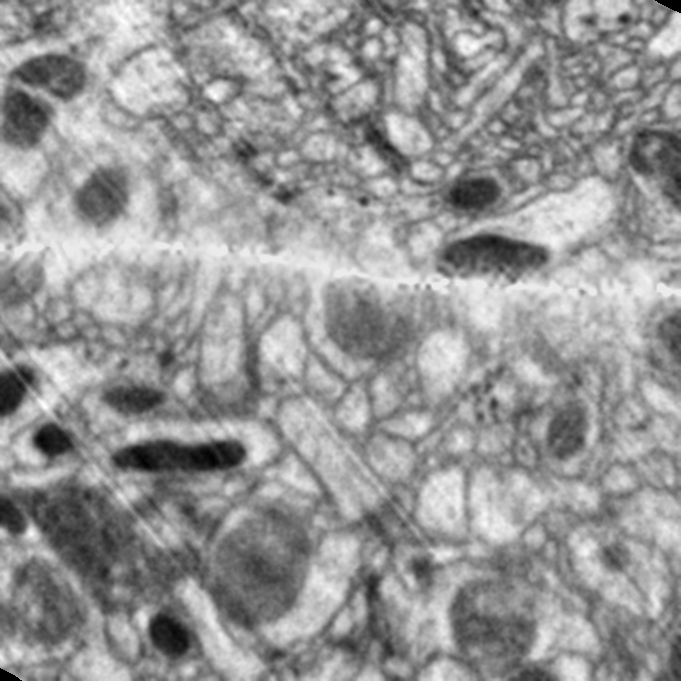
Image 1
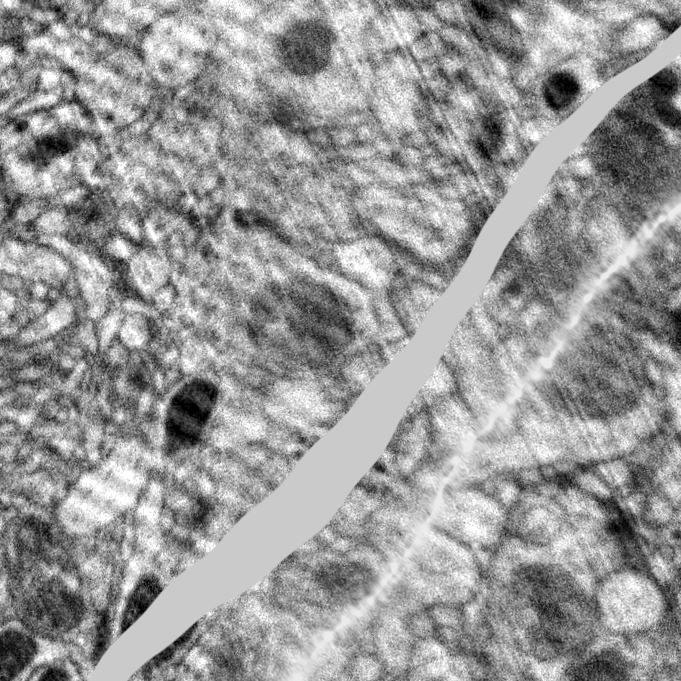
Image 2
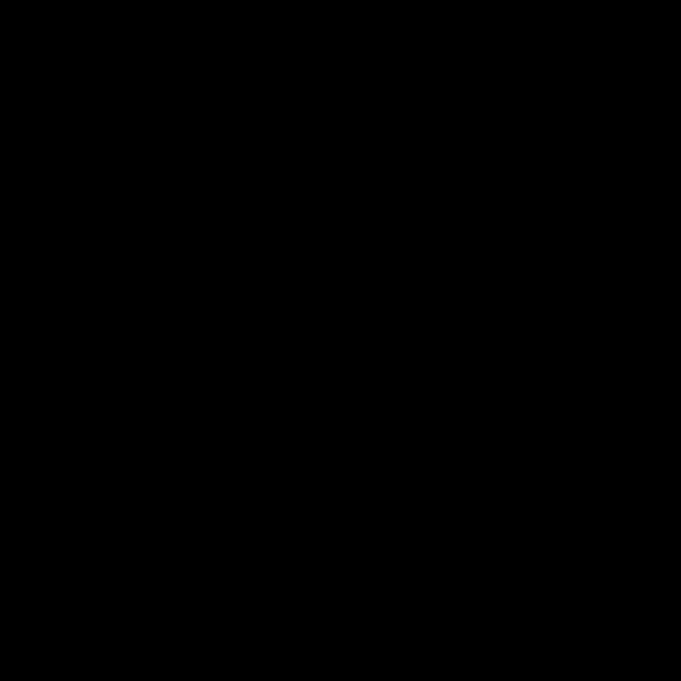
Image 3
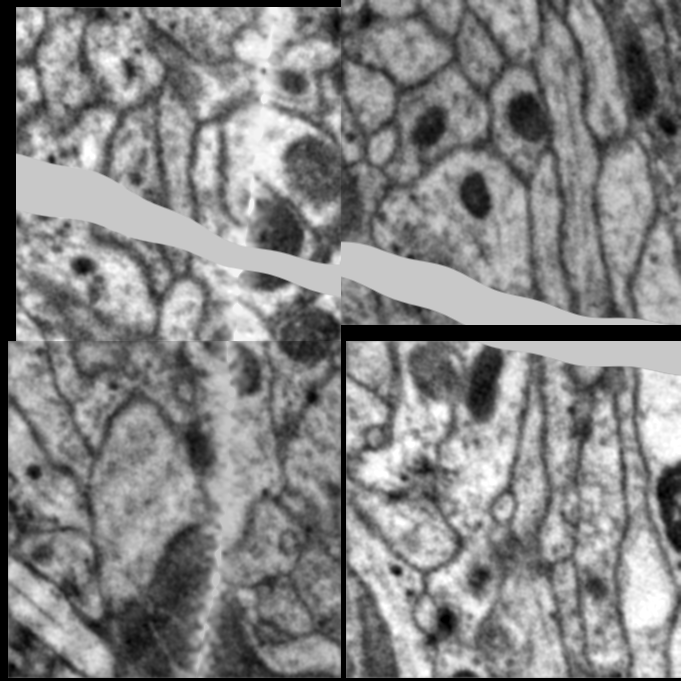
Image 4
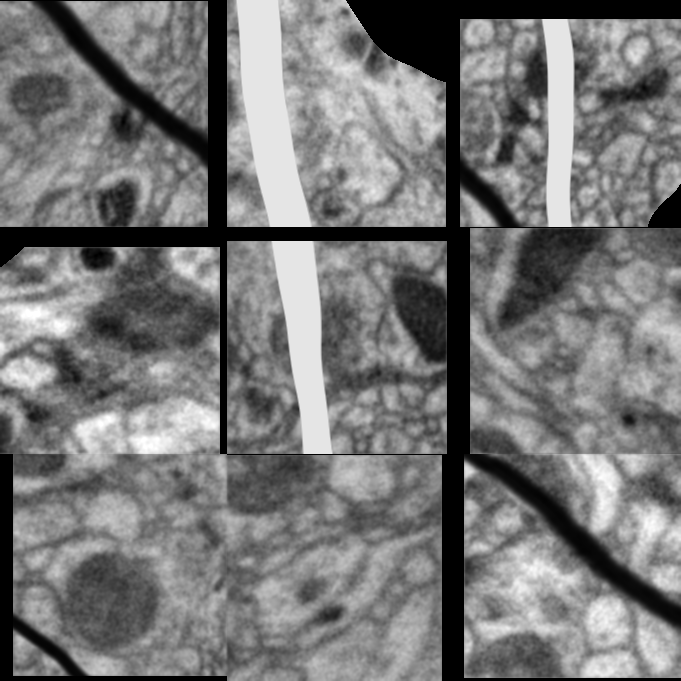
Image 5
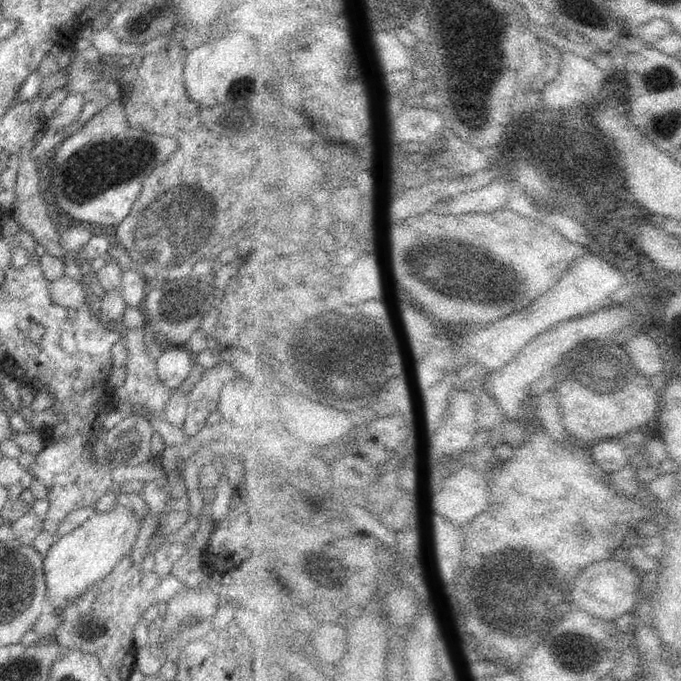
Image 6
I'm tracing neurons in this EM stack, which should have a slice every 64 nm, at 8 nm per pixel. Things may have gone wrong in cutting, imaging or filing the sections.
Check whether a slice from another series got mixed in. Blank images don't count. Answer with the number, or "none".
4

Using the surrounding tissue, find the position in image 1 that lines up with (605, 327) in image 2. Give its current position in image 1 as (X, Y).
(210, 566)

